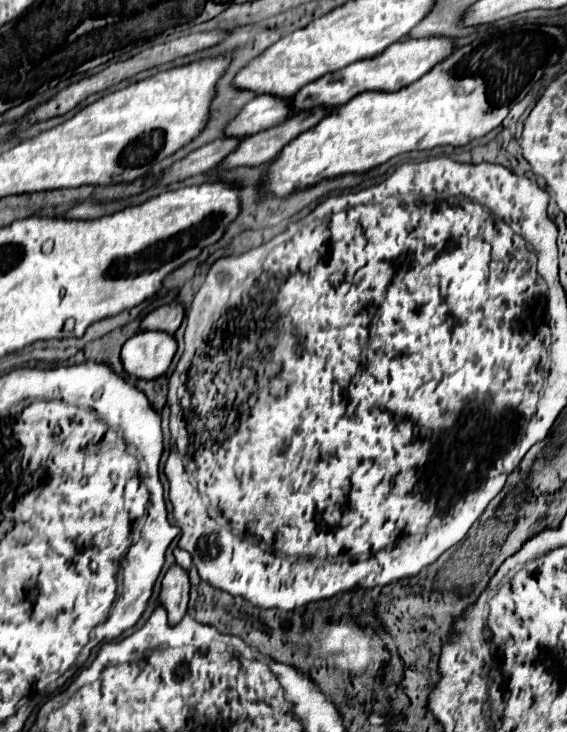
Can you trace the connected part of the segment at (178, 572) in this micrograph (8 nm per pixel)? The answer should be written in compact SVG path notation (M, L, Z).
M174 564L164 580L162 580L162 590L160 590L160 602L168 612L168 622L170 626L176 626L188 610L188 572L182 570L178 564Z

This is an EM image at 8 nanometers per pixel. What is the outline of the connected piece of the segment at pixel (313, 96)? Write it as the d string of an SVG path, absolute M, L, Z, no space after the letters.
M422 38L422 40L400 40L396 44L392 44L390 48L386 48L382 54L366 58L366 60L358 60L338 72L326 74L310 84L306 84L300 92L296 92L288 104L290 104L290 114L298 114L298 112L306 112L312 110L316 106L322 108L336 108L346 104L348 100L352 100L354 96L368 92L368 90L376 90L376 92L394 92L400 90L412 82L416 82L418 78L422 78L426 74L426 70L430 70L434 64L442 62L446 54L452 54L452 40L450 38Z

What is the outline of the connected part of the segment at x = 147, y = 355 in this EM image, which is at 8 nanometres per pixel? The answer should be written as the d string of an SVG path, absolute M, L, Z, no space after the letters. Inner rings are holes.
M140 330L130 340L126 340L122 348L122 364L124 370L136 378L154 380L168 370L176 350L178 344L172 334Z

